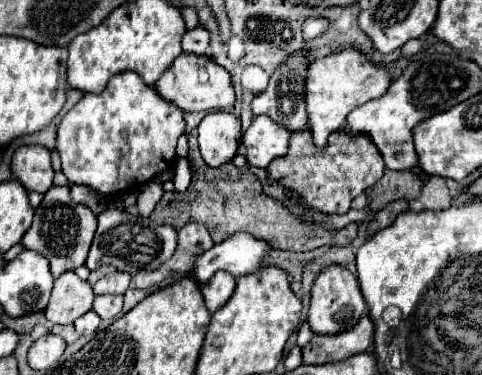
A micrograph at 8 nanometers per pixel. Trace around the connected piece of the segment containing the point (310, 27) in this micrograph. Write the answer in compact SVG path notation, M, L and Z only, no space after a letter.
M318 17L318 19L306 19L304 25L302 25L302 35L304 35L304 41L312 41L320 35L324 35L330 27L330 21L326 17Z

